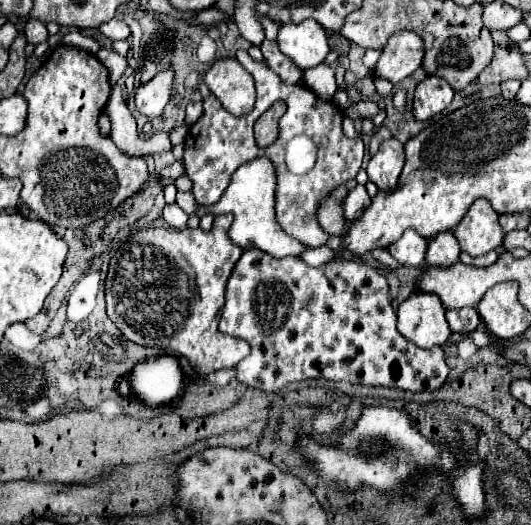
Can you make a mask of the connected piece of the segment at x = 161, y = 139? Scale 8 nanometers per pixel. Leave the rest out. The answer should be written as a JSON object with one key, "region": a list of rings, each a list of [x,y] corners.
{"region":[[[119,84],[113,86],[109,102],[105,106],[105,112],[107,112],[109,120],[111,120],[111,140],[121,148],[121,152],[147,156],[147,154],[165,152],[165,150],[173,148],[171,142],[169,142],[169,134],[167,132],[151,134],[149,140],[139,138],[135,118],[133,118],[131,110],[125,104],[123,88]]]}

